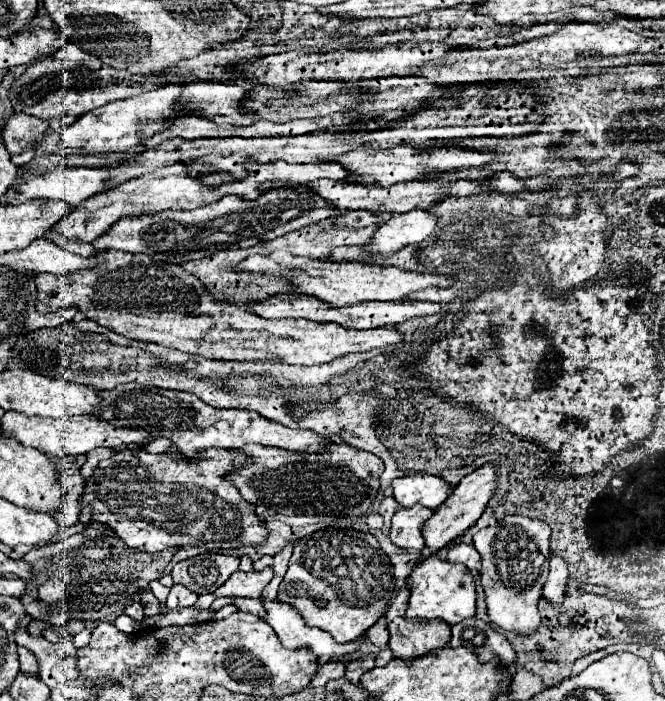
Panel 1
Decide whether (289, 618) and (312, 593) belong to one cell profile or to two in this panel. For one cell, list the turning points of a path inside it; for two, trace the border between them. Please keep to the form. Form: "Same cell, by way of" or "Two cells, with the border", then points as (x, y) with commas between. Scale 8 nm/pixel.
Two cells, with the border (278, 598), (280, 601), (295, 607), (304, 618), (308, 627), (317, 627), (322, 631), (326, 631), (336, 643), (349, 643), (364, 637)

